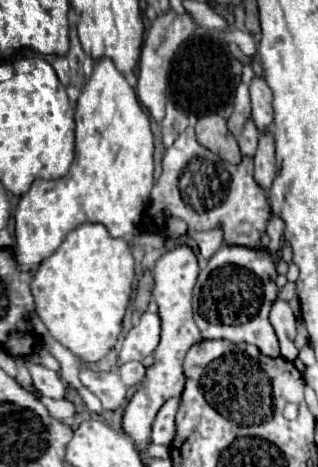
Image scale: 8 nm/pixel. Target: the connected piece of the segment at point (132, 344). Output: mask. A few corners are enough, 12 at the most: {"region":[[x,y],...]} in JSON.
{"region":[[146,311],[126,333],[118,365],[152,355],[160,317]]}

